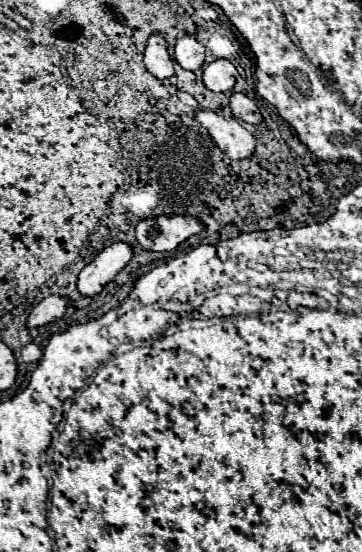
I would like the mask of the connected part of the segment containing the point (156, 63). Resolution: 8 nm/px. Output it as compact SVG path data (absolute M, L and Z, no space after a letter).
M160 34L150 36L144 50L144 66L152 76L160 80L174 76L174 62L170 60L170 54L166 50L166 40Z

